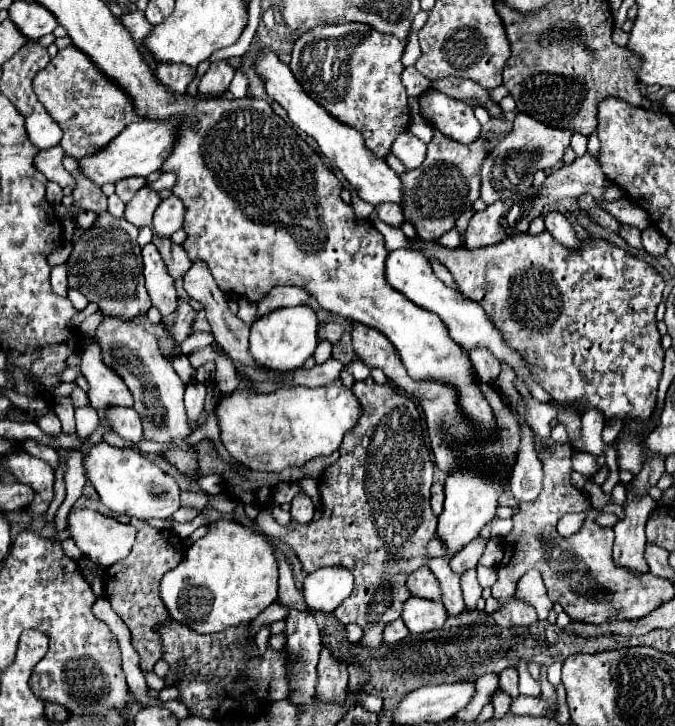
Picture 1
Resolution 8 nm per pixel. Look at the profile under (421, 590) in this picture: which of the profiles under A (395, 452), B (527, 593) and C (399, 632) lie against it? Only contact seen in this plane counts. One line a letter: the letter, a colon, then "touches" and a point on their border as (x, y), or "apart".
A: touches (408, 576)
B: apart
C: apart

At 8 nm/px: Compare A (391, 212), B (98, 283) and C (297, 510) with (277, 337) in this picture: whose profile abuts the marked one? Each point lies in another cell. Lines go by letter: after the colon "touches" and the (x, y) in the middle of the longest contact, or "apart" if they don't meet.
A: apart
B: apart
C: apart

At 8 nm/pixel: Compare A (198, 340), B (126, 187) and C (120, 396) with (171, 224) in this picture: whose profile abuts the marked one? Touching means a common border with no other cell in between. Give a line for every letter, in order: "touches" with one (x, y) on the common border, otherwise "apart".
A: apart
B: apart
C: apart

